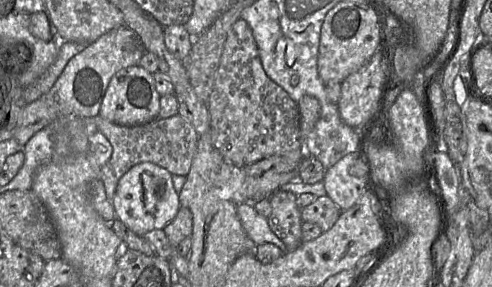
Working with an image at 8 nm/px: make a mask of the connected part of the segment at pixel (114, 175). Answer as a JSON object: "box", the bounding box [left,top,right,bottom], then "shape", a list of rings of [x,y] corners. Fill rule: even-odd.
{"box":[94,113,199,200],"shape":[[[179,113],[168,118],[157,118],[142,125],[125,126],[111,122],[101,115],[94,117],[97,129],[110,141],[113,151],[110,159],[101,167],[102,182],[108,200],[112,200],[120,178],[133,166],[152,162],[171,174],[186,176],[196,153],[199,135],[192,124]]]}

